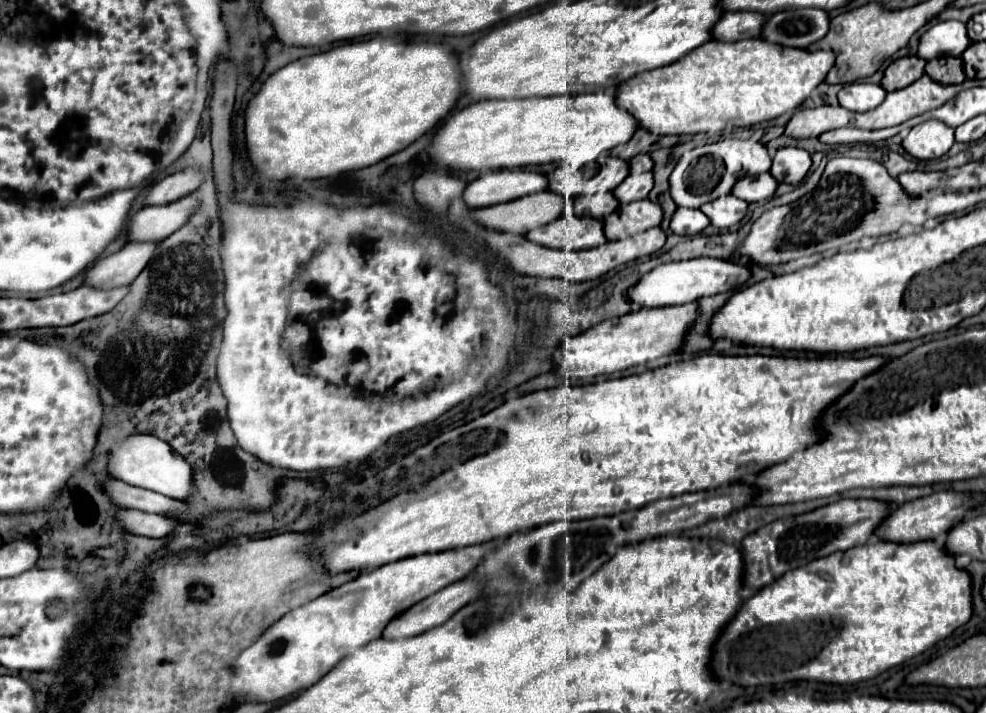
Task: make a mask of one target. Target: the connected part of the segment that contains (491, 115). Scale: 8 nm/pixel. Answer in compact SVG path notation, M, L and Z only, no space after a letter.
M616 87L602 93L554 95L530 99L478 101L454 113L432 137L426 151L432 163L462 169L514 169L544 163L588 163L602 151L626 143L636 131L636 119L620 109L614 99Z

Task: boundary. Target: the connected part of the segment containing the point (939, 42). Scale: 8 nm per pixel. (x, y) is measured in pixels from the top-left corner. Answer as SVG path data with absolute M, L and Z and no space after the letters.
M940 21L932 25L926 33L922 33L918 41L918 57L920 59L936 59L940 55L960 57L964 49L970 45L966 35L966 25L960 21Z

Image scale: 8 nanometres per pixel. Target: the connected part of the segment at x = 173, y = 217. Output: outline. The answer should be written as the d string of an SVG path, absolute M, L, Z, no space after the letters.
M186 195L174 203L160 207L142 207L136 215L132 215L128 223L128 243L162 241L180 229L180 225L184 225L196 207L198 201L194 195Z

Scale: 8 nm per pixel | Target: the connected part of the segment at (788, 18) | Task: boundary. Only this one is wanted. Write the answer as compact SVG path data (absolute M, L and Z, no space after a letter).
M822 9L780 11L766 19L760 37L778 45L804 49L826 35L828 23L828 13Z

